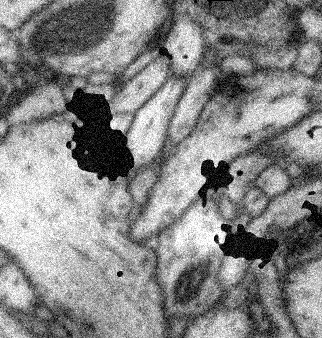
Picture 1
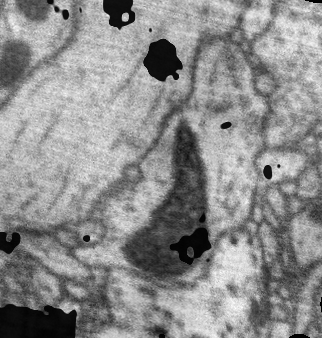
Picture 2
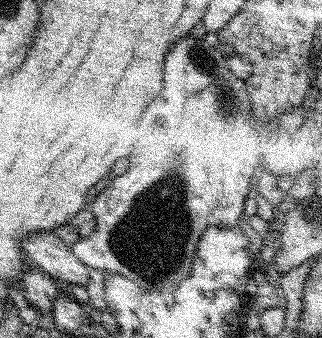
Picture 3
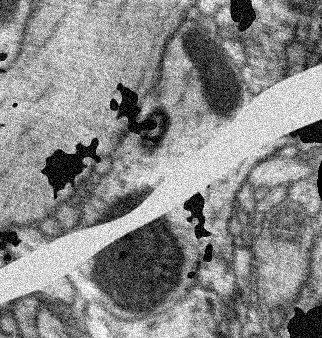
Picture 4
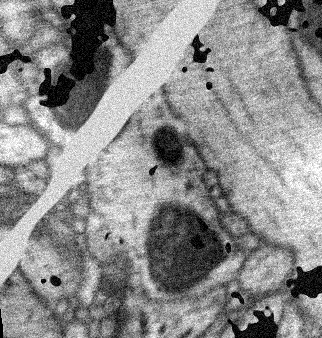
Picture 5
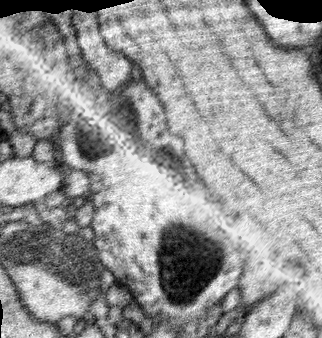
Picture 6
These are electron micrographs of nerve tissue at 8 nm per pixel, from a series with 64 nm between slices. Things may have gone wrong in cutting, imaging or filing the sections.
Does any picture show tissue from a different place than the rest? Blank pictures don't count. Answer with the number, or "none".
1

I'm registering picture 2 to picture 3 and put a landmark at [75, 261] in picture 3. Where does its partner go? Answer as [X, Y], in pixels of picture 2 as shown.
[83, 265]

